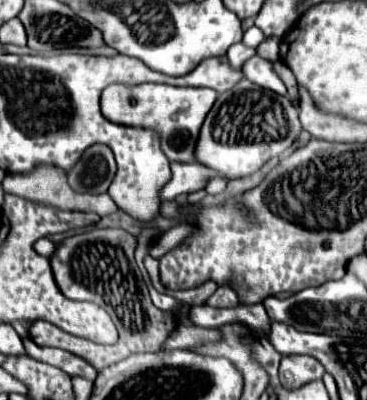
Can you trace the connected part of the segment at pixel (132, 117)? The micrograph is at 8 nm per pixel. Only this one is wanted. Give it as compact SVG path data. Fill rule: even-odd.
M113 84L101 94L101 112L115 124L135 128L141 126L157 132L161 136L161 148L169 160L193 162L199 128L215 100L217 92L209 88L177 88L169 84L139 84L129 88L123 84Z

